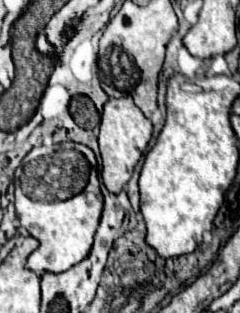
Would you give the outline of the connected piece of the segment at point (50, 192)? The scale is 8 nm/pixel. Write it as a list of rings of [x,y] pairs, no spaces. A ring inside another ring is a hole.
[[[62,144],[50,156],[42,156],[30,162],[30,166],[24,166],[20,178],[22,188],[16,188],[16,216],[30,236],[40,242],[26,262],[26,266],[36,274],[64,272],[90,252],[100,222],[102,192],[94,152],[88,148],[82,152],[74,150],[72,144]],[[30,194],[38,194],[38,198],[32,200]]]

